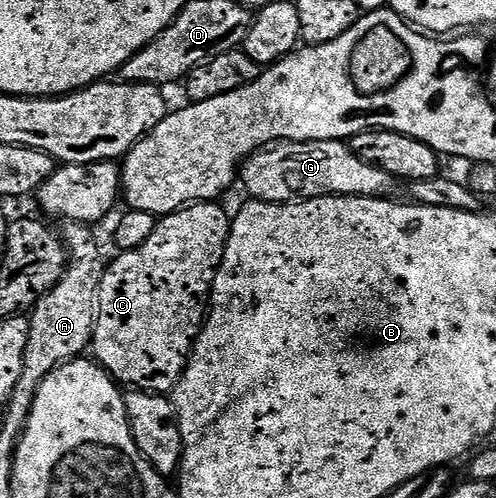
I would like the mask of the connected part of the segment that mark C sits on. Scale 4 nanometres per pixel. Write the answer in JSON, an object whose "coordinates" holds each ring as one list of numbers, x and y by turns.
{"coordinates":[[198,202,181,208,177,212,171,212,167,216,160,217,155,230,151,234,151,238,147,238,147,242,143,242,143,246,139,246,130,252,121,252,118,255,118,260,114,264,112,261,106,267,105,276,101,279,101,289,97,295,97,323,93,325,91,352,94,352,92,355,95,357,96,363,100,364,114,380,120,382,122,385,129,384,125,386,142,392,169,394,176,389,177,383,181,380,181,375,184,374,185,366,189,362,189,353,193,351,193,341,197,339,197,335,201,332,201,325,207,319,207,305,211,300,213,283,217,277,221,259,229,241,231,216,230,213,225,213,219,205,220,203,217,202]]}

